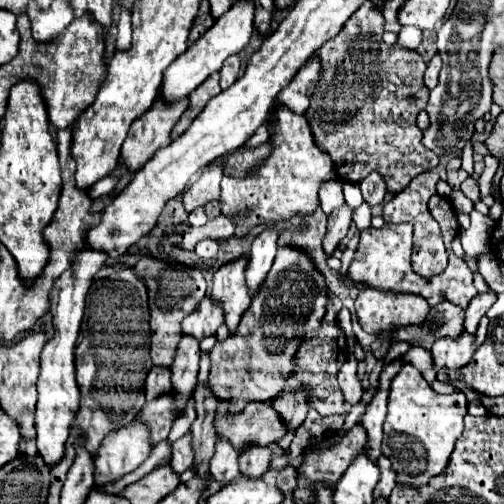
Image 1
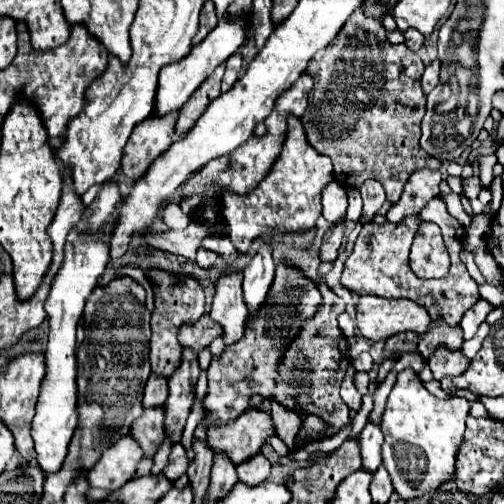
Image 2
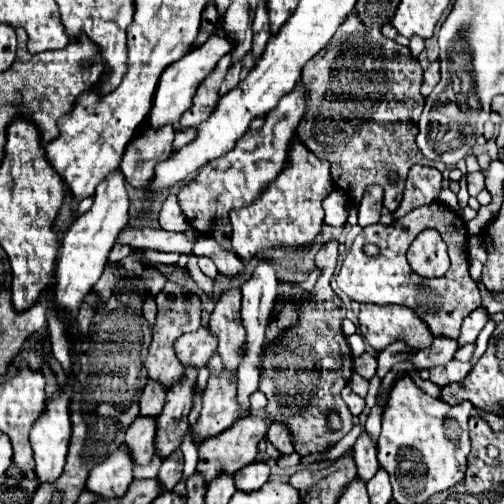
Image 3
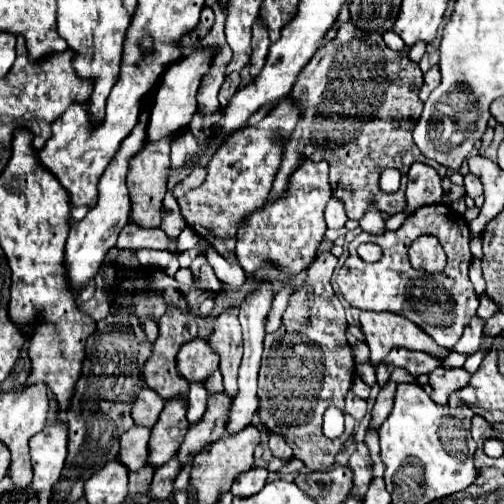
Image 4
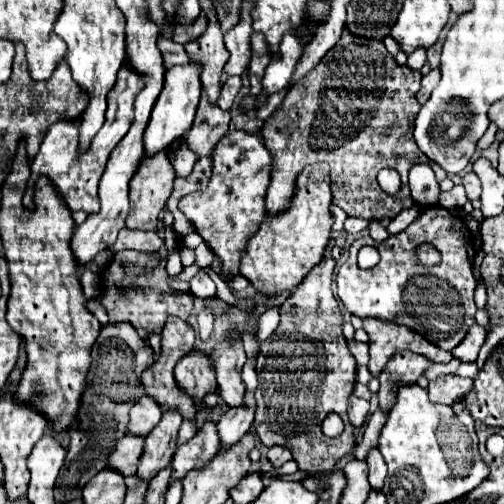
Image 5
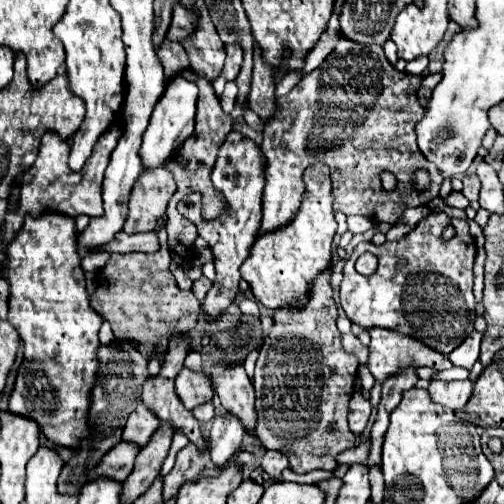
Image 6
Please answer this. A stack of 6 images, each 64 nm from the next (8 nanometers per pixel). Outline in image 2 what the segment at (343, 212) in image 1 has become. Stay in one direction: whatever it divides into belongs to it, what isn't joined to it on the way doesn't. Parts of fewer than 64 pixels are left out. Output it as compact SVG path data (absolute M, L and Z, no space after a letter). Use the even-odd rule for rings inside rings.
M338 222L326 236L320 248L320 260L322 262L334 262L338 256L338 248L342 244L342 232L344 232L344 222Z

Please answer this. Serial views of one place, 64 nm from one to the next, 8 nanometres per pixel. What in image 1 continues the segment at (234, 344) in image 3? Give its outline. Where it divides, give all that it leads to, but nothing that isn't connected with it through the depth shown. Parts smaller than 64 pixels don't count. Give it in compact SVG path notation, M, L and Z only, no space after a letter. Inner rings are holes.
M238 258L238 260L218 268L214 274L212 300L216 300L216 304L222 306L224 322L226 322L230 334L236 334L240 316L248 310L248 306L252 302L248 298L246 280L244 280L246 264L248 264L248 258Z

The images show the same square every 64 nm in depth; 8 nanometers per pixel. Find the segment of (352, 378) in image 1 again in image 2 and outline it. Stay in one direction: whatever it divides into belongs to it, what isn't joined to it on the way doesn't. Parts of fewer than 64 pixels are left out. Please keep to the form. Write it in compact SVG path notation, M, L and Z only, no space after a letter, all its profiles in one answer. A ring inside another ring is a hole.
M350 366L348 372L346 372L346 378L342 382L342 400L348 404L348 408L352 412L358 412L360 406L362 406L362 394L356 390L356 386L352 382L352 376L354 376L354 368Z

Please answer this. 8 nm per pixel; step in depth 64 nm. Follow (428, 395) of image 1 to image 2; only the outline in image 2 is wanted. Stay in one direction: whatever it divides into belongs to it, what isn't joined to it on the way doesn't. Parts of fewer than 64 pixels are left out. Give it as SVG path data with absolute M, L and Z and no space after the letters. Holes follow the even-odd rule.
M406 368L398 374L380 428L384 434L382 464L390 472L392 486L402 500L416 500L454 478L456 450L460 450L464 440L468 410L466 398L438 400L432 396L414 370Z

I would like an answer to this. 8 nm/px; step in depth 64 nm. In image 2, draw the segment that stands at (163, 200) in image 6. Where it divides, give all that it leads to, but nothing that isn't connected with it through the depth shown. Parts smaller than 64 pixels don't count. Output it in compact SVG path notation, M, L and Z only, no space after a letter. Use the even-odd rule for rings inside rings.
M172 112L164 118L150 116L144 122L136 124L122 156L122 172L132 182L140 180L150 164L172 146L176 118L178 112Z

